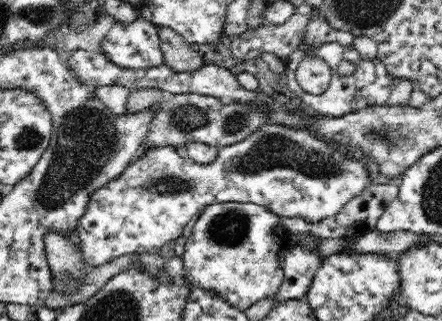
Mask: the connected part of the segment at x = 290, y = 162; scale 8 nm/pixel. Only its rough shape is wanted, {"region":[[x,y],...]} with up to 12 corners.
{"region":[[267,123],[209,165],[141,149],[78,224],[94,268],[155,253],[213,203],[317,223],[371,184]]}

